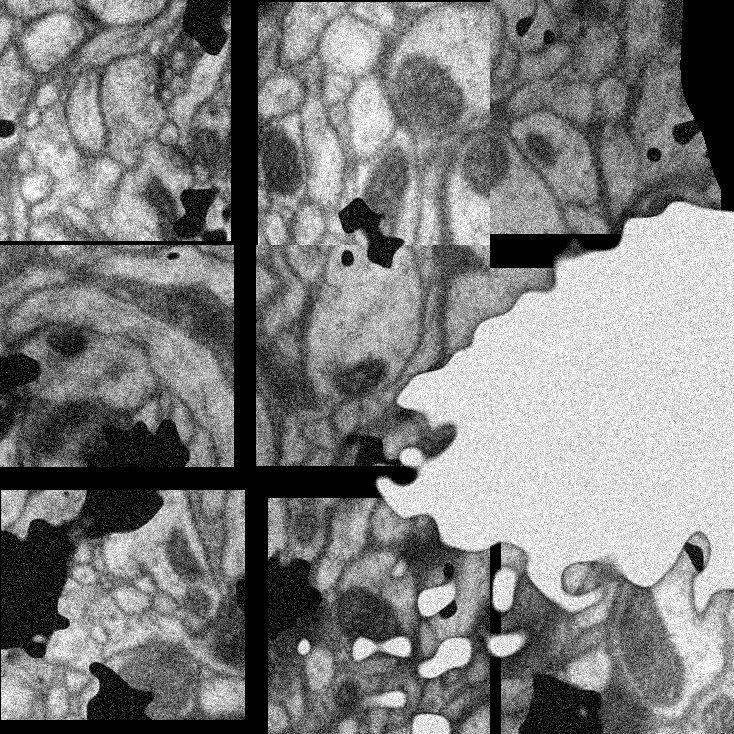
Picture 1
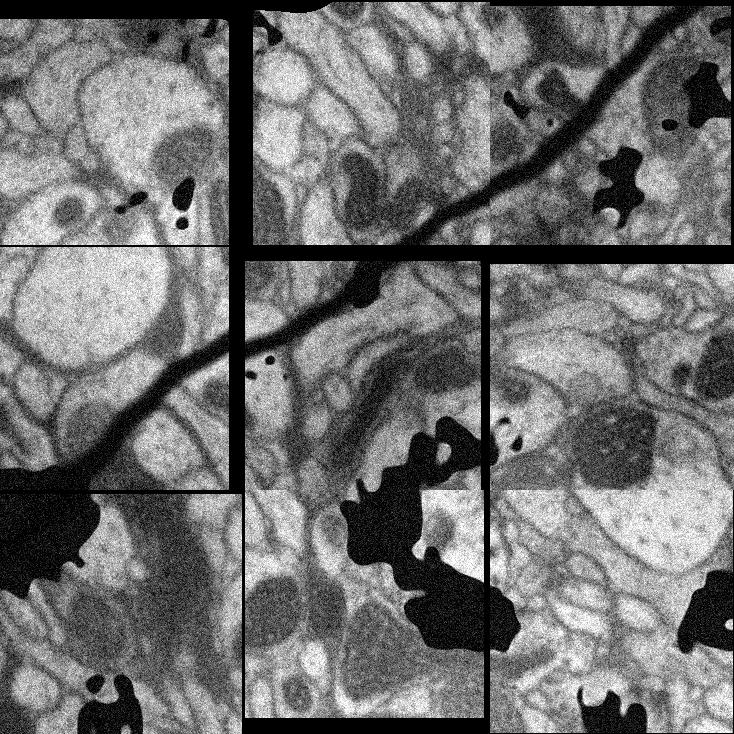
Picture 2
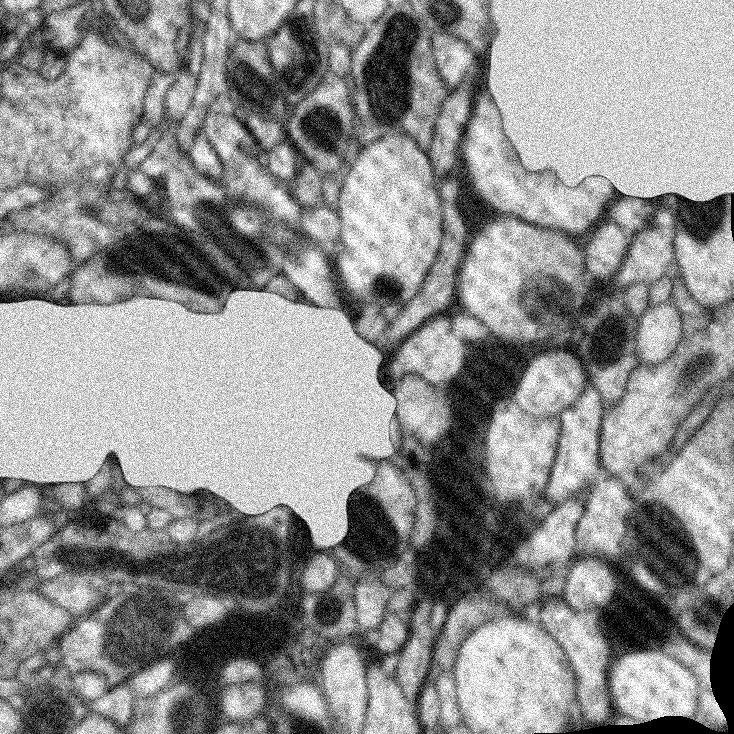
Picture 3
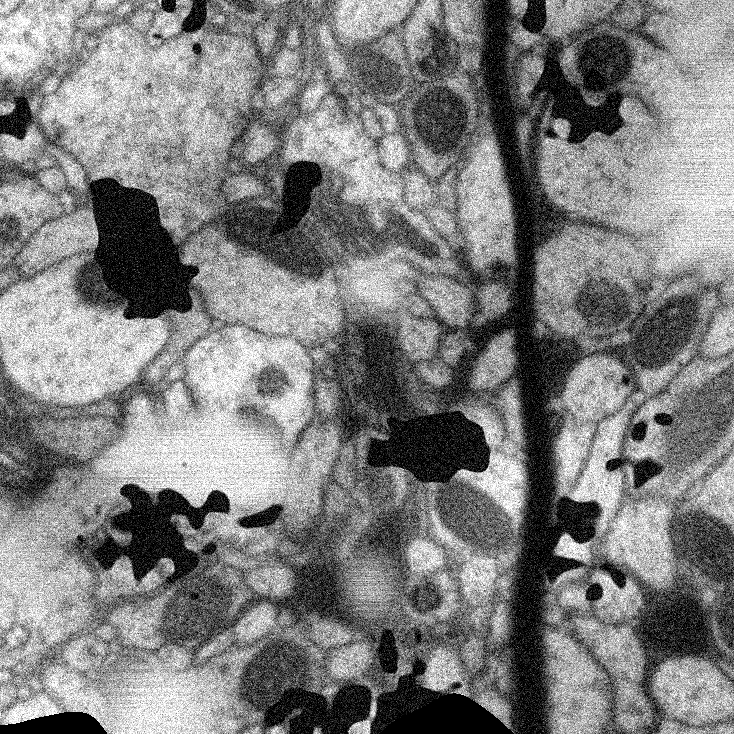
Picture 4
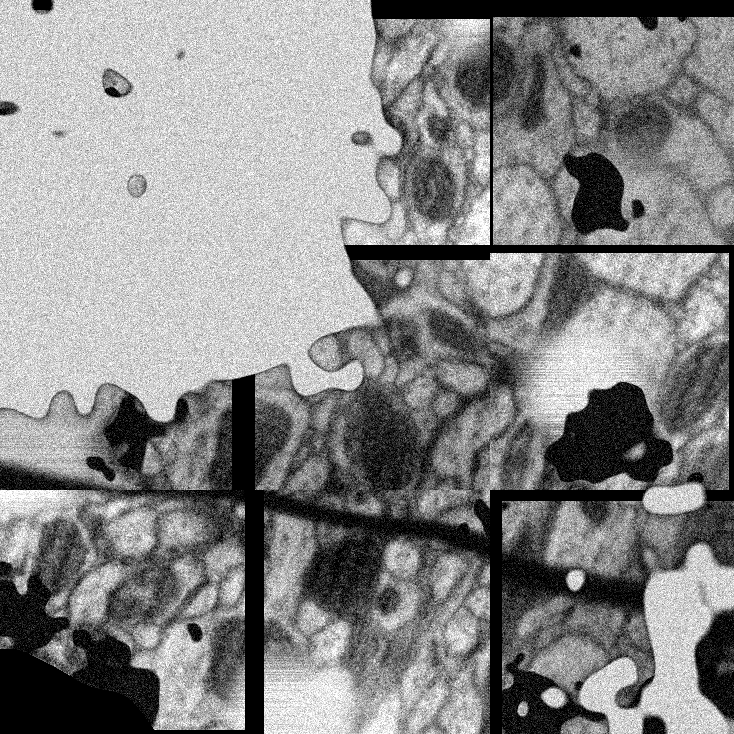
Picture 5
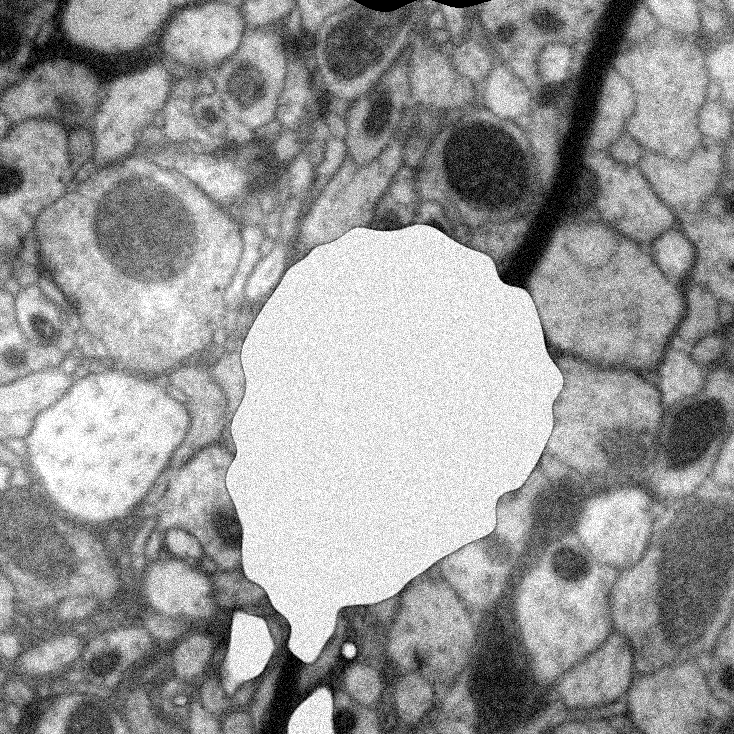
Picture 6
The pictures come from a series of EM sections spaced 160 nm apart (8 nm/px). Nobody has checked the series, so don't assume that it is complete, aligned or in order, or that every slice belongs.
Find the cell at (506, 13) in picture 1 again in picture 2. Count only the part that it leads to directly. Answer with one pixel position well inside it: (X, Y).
(50, 92)

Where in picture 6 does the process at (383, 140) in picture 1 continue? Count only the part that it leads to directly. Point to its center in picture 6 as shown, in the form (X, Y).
(433, 82)

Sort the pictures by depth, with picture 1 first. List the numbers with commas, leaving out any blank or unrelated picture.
1, 2, 3, 4, 5, 6

